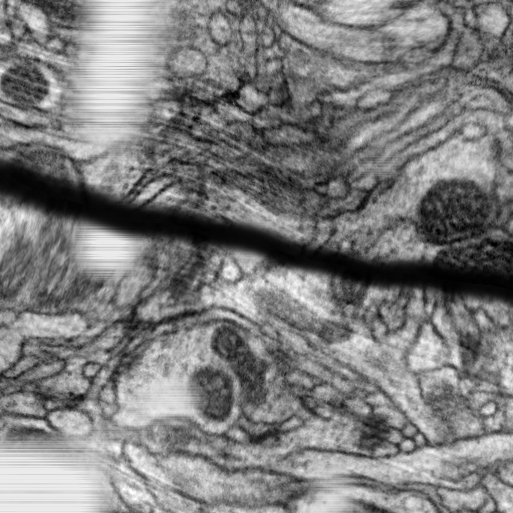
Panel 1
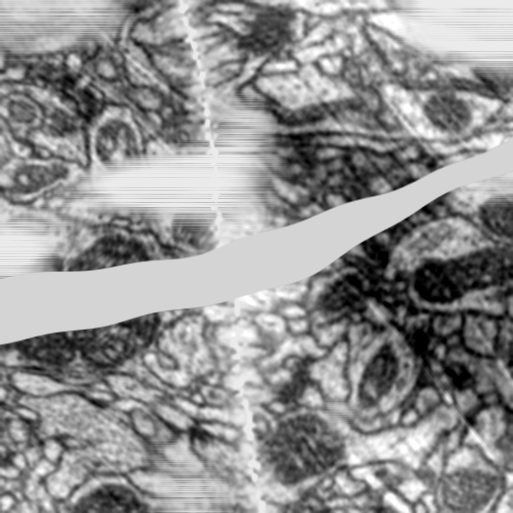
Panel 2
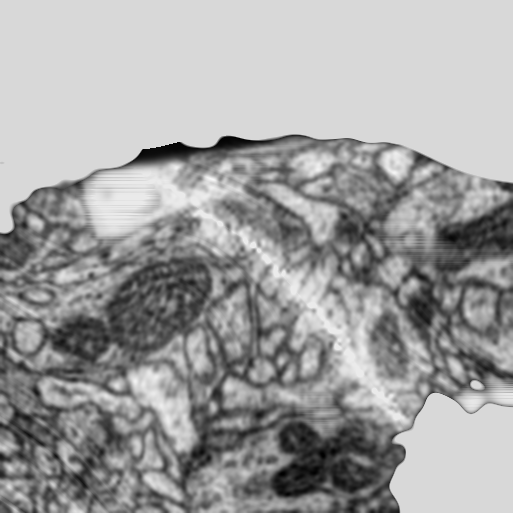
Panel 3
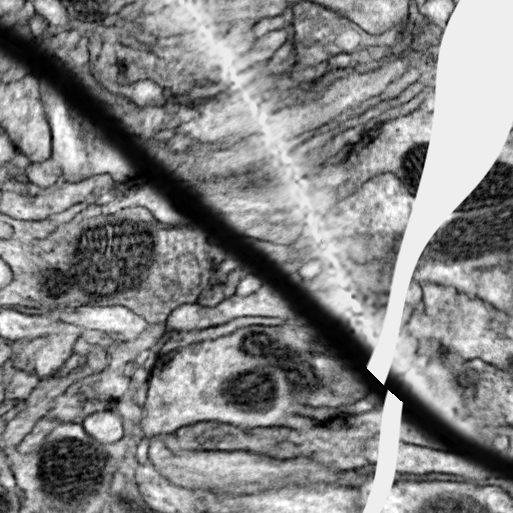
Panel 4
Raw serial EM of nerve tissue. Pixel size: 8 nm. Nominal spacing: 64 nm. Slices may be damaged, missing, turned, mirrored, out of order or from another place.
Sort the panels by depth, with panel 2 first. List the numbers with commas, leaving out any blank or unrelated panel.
2, 3, 4, 1

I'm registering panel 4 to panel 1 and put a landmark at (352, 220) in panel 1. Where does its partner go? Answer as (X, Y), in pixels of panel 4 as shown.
(335, 174)

